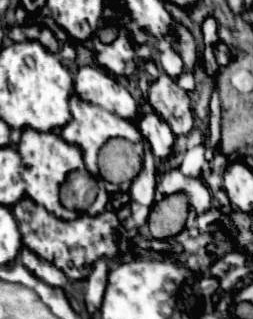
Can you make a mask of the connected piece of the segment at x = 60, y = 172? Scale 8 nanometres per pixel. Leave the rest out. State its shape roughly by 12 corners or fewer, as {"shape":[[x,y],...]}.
{"shape":[[22,131],[16,149],[28,197],[54,217],[68,171],[86,169],[80,149],[52,131]]}

